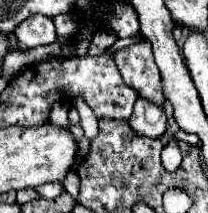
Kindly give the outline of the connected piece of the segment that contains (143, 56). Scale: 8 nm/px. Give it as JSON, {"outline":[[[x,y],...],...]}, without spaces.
{"outline":[[[139,40],[127,48],[115,52],[115,64],[131,88],[139,92],[141,98],[151,100],[153,104],[163,104],[163,88],[161,88],[161,72],[153,58],[153,48],[149,40]]]}

